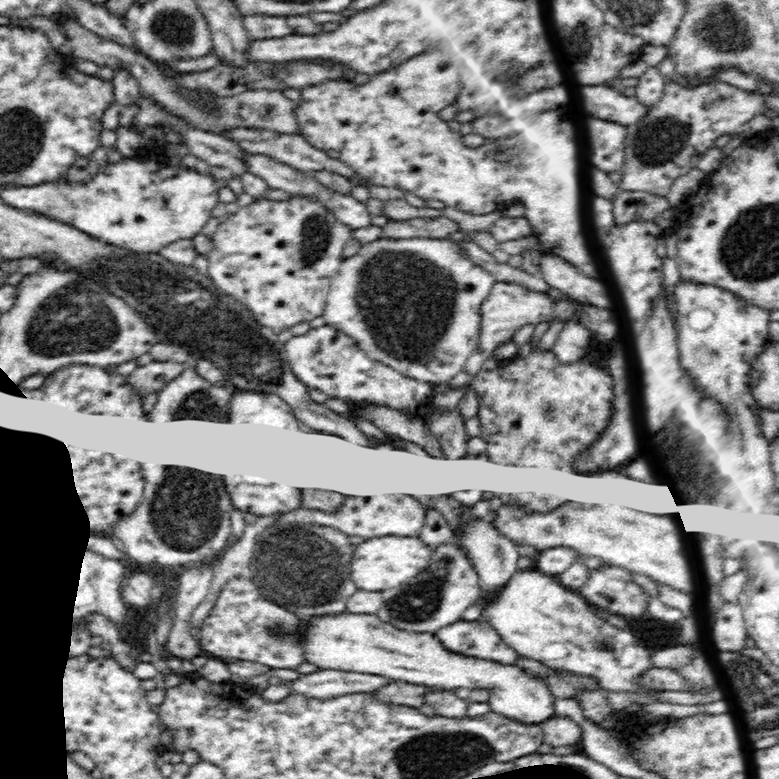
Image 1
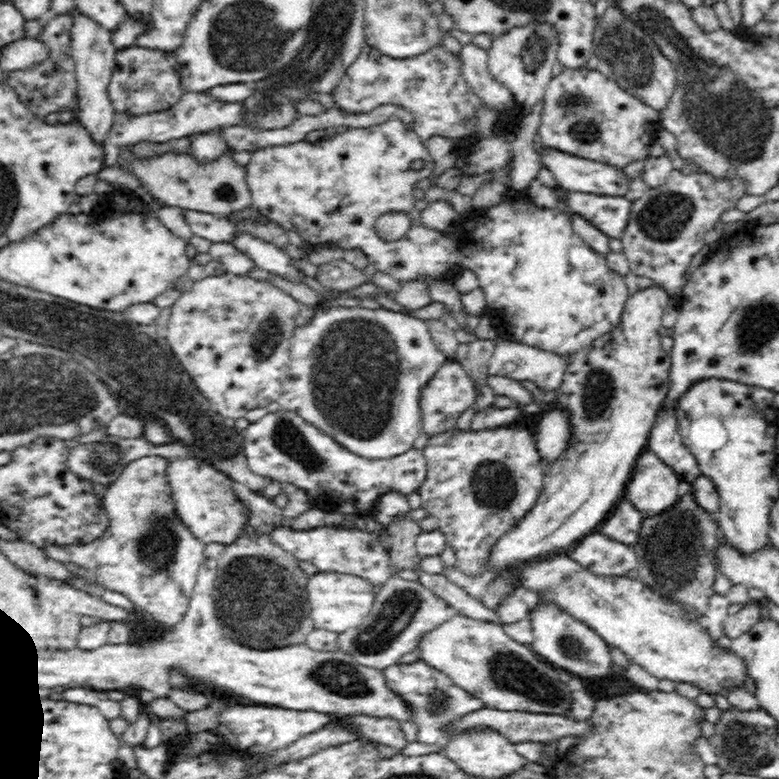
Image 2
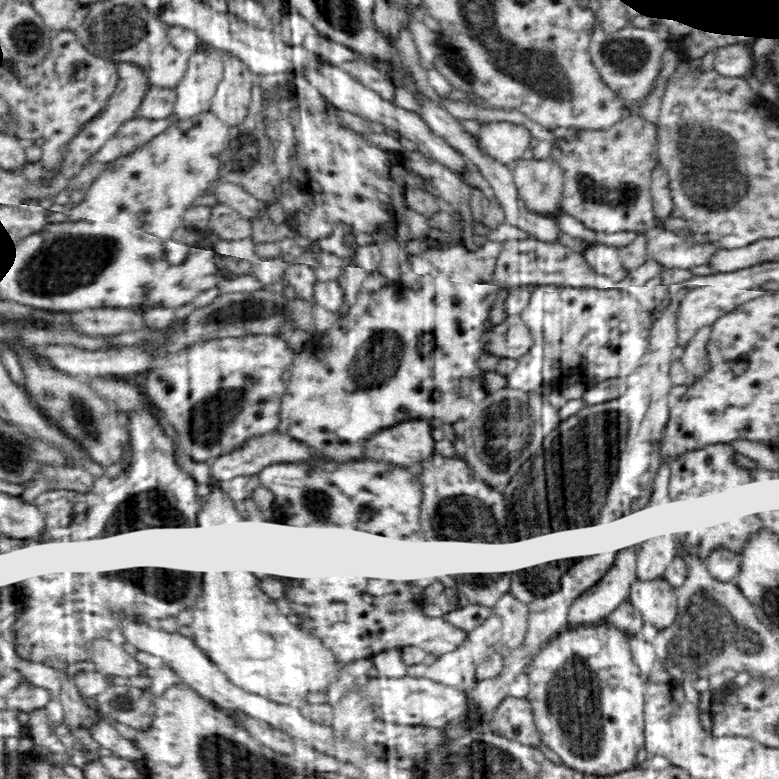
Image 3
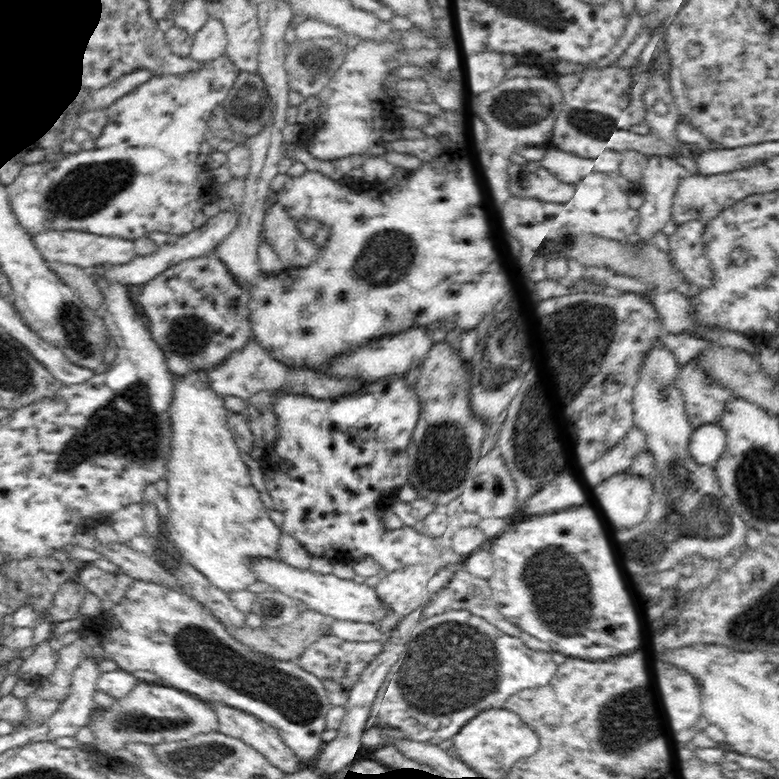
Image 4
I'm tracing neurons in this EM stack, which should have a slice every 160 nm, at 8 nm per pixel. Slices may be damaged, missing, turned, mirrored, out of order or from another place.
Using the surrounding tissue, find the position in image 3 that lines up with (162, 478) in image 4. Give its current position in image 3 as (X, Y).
(186, 606)

